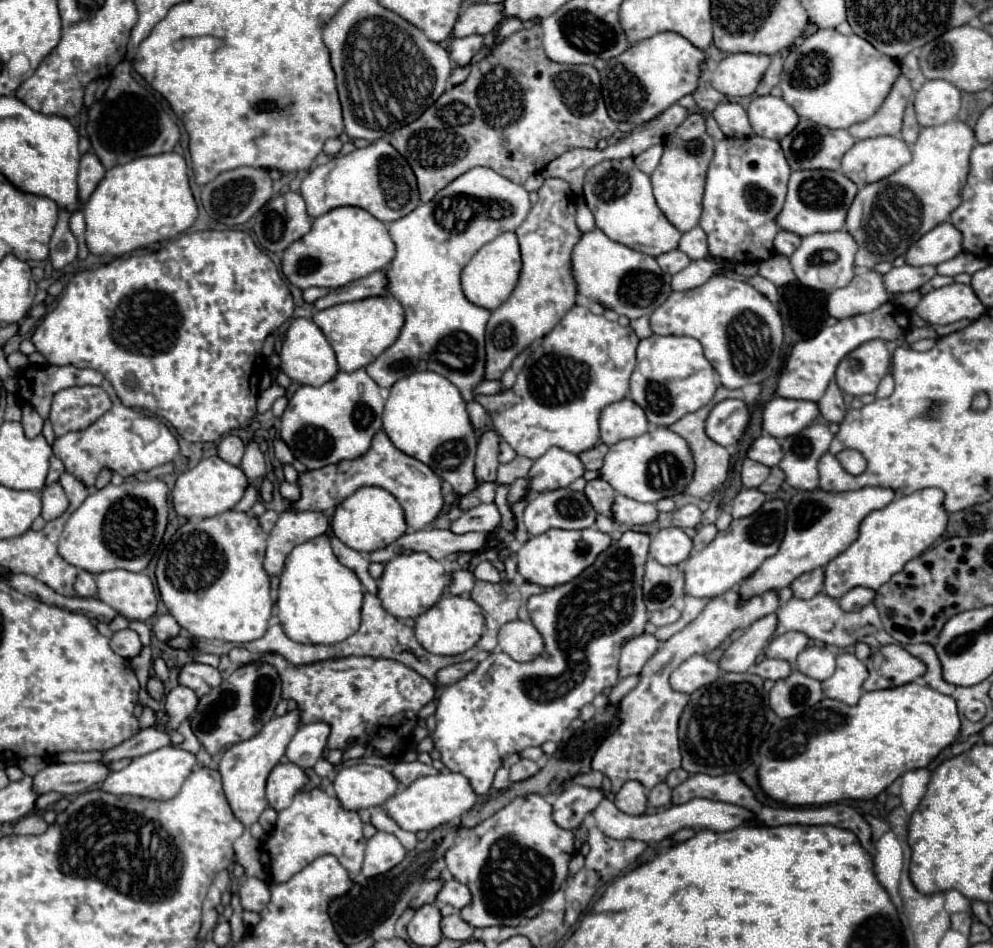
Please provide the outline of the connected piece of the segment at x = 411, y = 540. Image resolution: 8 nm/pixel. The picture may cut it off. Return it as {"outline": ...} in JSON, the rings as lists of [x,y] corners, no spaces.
{"outline":[[[425,528],[423,531],[413,531],[413,533],[409,531],[403,537],[399,537],[395,543],[391,543],[389,547],[373,551],[371,553],[371,561],[387,563],[389,559],[393,559],[395,555],[399,555],[403,551],[425,551],[433,559],[443,559],[443,557],[447,557],[451,553],[481,553],[481,551],[485,553],[485,551],[491,551],[491,549],[499,551],[499,559],[501,561],[507,561],[511,557],[511,549],[509,547],[501,547],[501,539],[495,537],[493,533],[463,533],[463,535],[457,535],[457,533],[453,533],[450,530]]]}

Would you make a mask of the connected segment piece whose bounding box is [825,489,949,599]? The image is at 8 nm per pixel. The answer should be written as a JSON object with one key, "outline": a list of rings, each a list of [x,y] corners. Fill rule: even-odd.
{"outline":[[[921,489],[905,497],[893,499],[885,509],[873,511],[861,523],[857,541],[837,555],[825,567],[825,593],[839,599],[853,587],[869,587],[877,591],[895,573],[899,573],[907,561],[919,557],[927,547],[939,539],[947,527],[949,515],[943,507],[945,493],[941,489]]]}

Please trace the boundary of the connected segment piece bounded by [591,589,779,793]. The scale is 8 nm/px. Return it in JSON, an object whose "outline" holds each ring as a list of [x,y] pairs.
{"outline":[[[729,589],[727,593],[715,597],[709,601],[709,605],[701,611],[701,615],[689,623],[683,631],[675,633],[669,641],[663,643],[663,647],[647,661],[647,665],[643,667],[641,671],[641,681],[639,685],[627,693],[621,703],[619,703],[619,719],[621,719],[621,725],[617,727],[617,731],[613,735],[609,735],[609,739],[605,739],[601,743],[601,747],[597,749],[595,757],[593,757],[593,763],[591,767],[605,773],[609,779],[611,779],[611,793],[617,793],[621,789],[621,785],[625,781],[639,781],[647,791],[653,789],[657,783],[665,781],[665,777],[669,775],[669,771],[679,769],[681,767],[681,750],[678,738],[678,722],[681,716],[681,711],[683,707],[687,705],[689,701],[689,695],[679,695],[677,691],[671,689],[669,685],[669,673],[679,665],[683,663],[685,659],[689,659],[691,655],[697,655],[697,653],[709,653],[713,651],[715,647],[719,647],[731,633],[733,629],[747,629],[749,625],[753,625],[757,619],[765,617],[765,615],[771,615],[775,613],[779,607],[779,591],[765,591],[763,595],[755,595],[755,597],[749,597],[747,601],[741,599],[741,593],[737,589]]]}

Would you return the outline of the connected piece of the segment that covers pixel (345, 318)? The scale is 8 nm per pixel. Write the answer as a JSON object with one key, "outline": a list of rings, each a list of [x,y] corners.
{"outline":[[[369,297],[353,303],[333,305],[323,311],[315,311],[313,321],[319,325],[331,347],[335,349],[337,363],[341,371],[357,371],[373,363],[401,333],[401,325],[405,323],[403,305],[391,297]]]}

